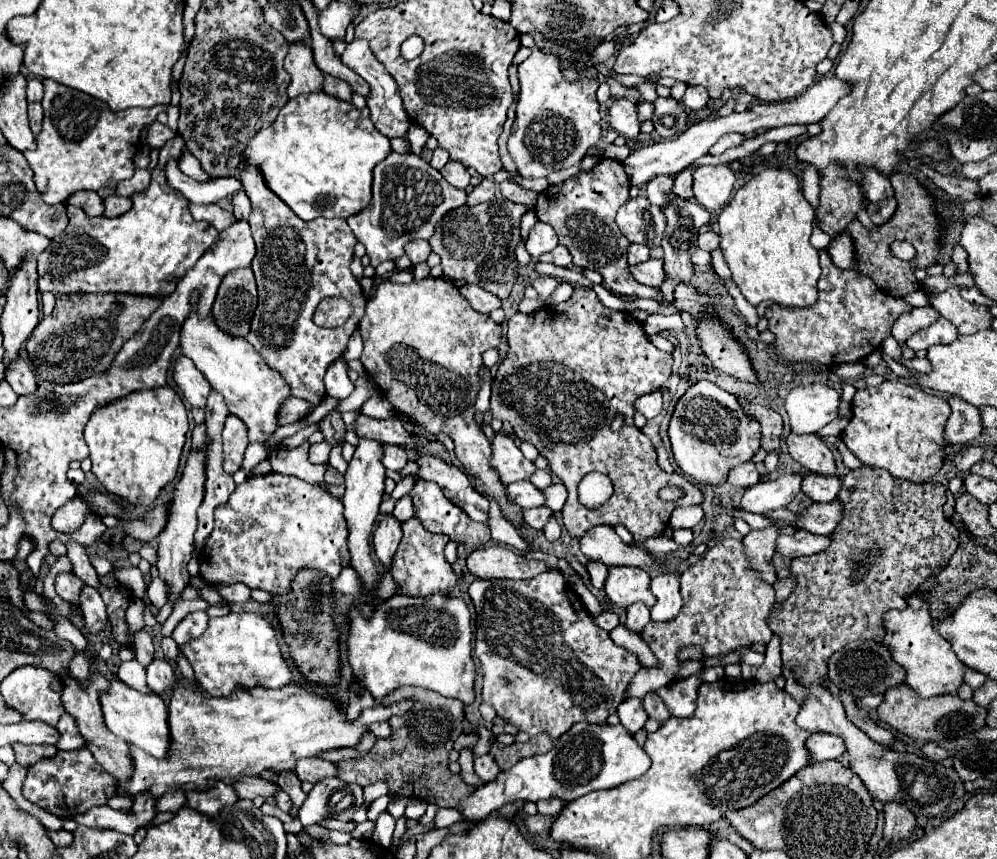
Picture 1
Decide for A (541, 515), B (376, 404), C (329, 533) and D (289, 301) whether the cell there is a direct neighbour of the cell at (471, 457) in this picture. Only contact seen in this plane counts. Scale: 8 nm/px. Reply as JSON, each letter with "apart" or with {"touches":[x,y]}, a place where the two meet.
{"A":{"touches":[522,516]},"B":{"touches":[389,401]},"C":"apart","D":{"touches":[363,314]}}

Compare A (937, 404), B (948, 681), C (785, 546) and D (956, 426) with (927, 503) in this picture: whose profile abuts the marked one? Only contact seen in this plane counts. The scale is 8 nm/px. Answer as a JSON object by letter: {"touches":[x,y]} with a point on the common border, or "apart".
{"A":{"touches":[894,475]},"B":{"touches":[894,609]},"C":{"touches":[814,552]},"D":"apart"}

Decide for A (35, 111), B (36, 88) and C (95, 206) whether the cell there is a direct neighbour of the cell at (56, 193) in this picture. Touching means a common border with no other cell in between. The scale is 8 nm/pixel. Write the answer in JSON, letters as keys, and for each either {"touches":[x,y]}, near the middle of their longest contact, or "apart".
{"A":{"touches":[42,118]},"B":{"touches":[43,91]},"C":{"touches":[79,191]}}

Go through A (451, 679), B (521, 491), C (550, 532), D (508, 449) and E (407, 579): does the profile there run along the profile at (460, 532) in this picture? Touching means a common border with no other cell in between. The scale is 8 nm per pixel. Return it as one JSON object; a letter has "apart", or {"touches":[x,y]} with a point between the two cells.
{"A":"apart","B":"apart","C":"apart","D":"apart","E":{"touches":[431,531]}}

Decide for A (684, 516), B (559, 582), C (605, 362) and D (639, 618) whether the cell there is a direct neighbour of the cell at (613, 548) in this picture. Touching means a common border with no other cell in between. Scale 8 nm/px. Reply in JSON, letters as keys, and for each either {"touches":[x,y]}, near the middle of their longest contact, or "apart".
{"A":"apart","B":"apart","C":{"touches":[596,525]},"D":"apart"}

